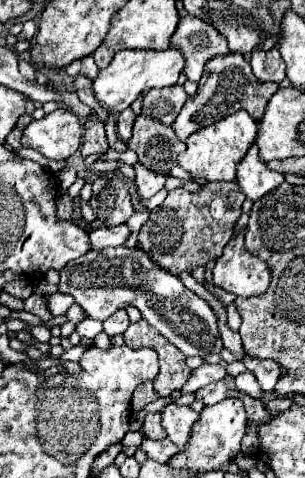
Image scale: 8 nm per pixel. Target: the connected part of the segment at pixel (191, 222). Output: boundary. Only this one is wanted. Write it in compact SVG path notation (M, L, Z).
M207 182L199 192L175 188L167 194L165 202L149 212L149 220L139 230L139 248L167 272L181 276L217 260L233 236L233 226L241 216L245 196L239 192L237 182Z

